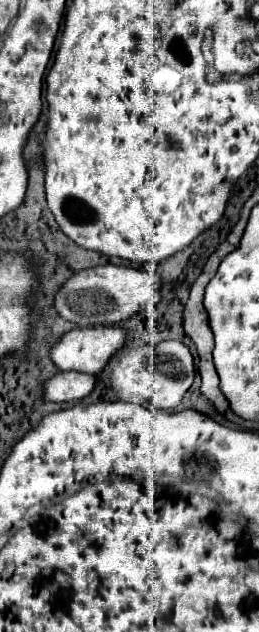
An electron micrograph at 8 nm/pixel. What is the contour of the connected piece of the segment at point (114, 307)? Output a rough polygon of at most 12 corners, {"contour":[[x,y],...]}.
{"contour":[[127,266],[75,272],[53,296],[77,326],[159,304],[161,280]]}

